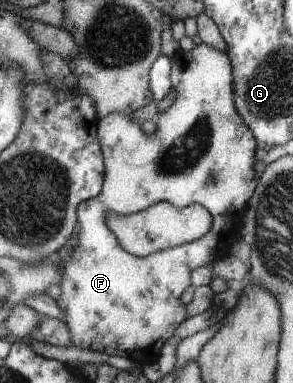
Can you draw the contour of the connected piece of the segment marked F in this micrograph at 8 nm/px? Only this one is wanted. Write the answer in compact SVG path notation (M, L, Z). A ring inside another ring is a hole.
M201 41L199 44L193 44L187 50L177 50L170 57L170 86L175 91L175 98L172 104L163 112L157 113L155 118L155 131L152 134L145 134L141 131L140 122L135 120L131 115L122 115L118 112L106 114L98 119L97 135L99 148L102 149L102 161L104 166L104 177L99 192L94 197L89 197L77 206L77 227L72 241L72 253L59 262L62 270L62 279L57 285L61 290L61 296L56 300L57 306L64 312L63 322L66 324L70 334L71 345L80 349L89 349L108 355L119 355L123 358L130 358L137 361L141 366L148 362L159 360L159 356L163 356L163 344L167 344L167 340L171 340L174 328L185 319L184 306L179 304L179 300L183 300L183 292L187 292L187 288L191 288L191 272L195 272L195 268L211 263L223 254L226 244L237 236L237 230L240 228L241 216L244 214L249 202L250 196L253 194L255 185L258 183L258 176L253 172L254 150L259 144L254 139L254 133L242 121L242 117L234 105L233 93L233 69L230 67L230 60L225 51L220 51L207 43ZM159 201L170 202L173 206L184 207L191 203L197 203L207 206L207 210L211 210L212 224L209 230L188 243L183 243L168 249L157 251L144 257L136 257L129 254L121 248L117 242L115 235L107 228L104 221L104 214L107 211L113 211L120 215L130 215L137 211L145 210L152 204Z

